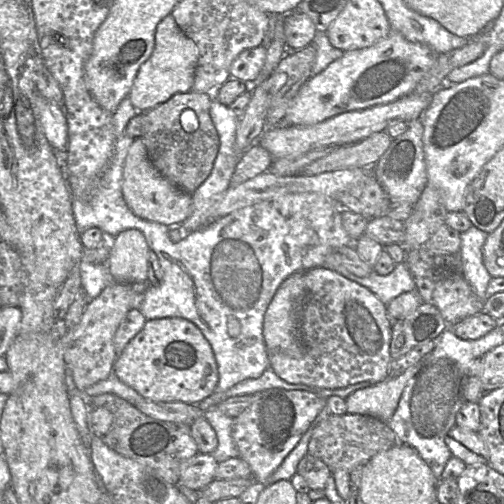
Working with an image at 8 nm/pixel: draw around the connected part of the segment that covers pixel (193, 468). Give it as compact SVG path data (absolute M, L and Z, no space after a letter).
M197 453L180 464L178 484L201 491L215 479L217 465L211 454Z

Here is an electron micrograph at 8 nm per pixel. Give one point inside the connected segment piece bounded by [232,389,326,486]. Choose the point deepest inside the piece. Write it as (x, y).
(264, 433)

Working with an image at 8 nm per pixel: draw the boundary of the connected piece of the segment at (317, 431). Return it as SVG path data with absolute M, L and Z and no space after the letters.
M329 414L313 430L308 443L307 454L322 460L332 472L345 470L348 473L360 464L366 463L382 450L400 443L388 423L362 414Z

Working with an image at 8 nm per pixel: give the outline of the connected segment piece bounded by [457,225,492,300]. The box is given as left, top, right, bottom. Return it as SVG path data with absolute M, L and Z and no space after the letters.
M472 225L467 231L460 233L459 271L470 284L475 294L486 299L486 289L491 276L483 264L482 248L487 233Z

